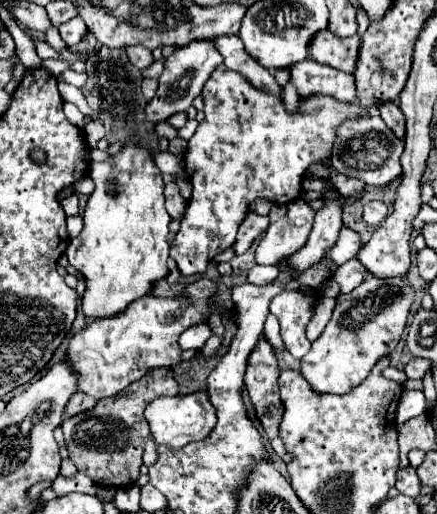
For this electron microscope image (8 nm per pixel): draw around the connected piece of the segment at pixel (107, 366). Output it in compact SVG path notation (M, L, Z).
M198 279L198 281L186 285L186 289L182 291L180 297L168 299L168 297L146 295L146 297L134 301L124 313L120 313L116 317L90 321L84 329L80 329L78 333L72 335L72 339L70 339L68 347L66 347L66 363L70 363L70 369L74 371L74 375L78 375L78 391L82 391L82 393L86 393L86 395L90 395L94 399L116 397L130 383L144 377L150 369L174 367L176 363L180 363L182 349L178 347L178 337L188 327L198 325L198 323L206 323L206 319L212 313L208 309L208 299L214 297L214 291L216 291L216 285L210 279Z

